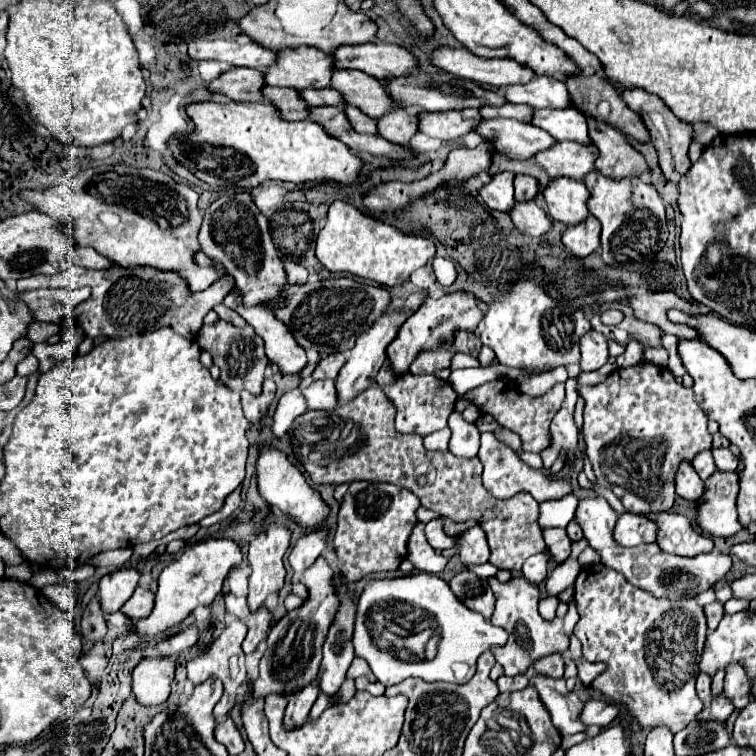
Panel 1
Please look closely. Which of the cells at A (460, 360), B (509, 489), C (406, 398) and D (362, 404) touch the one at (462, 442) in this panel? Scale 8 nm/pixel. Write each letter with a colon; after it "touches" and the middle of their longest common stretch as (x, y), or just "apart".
A: apart
B: touches (478, 444)
C: touches (449, 417)
D: touches (461, 457)

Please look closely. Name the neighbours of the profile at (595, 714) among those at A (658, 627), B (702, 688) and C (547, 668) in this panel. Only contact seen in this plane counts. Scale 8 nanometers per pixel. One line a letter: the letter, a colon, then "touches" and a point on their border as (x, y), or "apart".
A: touches (611, 702)
B: apart
C: apart

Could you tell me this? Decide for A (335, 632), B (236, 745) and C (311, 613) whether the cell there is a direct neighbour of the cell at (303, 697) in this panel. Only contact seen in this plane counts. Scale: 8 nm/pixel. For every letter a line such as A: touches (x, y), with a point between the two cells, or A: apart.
A: touches (318, 686)
B: apart
C: touches (301, 688)

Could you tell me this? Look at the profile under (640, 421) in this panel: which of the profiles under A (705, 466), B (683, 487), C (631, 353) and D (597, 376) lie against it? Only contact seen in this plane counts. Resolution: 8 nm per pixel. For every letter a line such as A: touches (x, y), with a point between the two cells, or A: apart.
A: touches (698, 452)
B: touches (674, 474)
C: touches (631, 366)
D: touches (601, 381)

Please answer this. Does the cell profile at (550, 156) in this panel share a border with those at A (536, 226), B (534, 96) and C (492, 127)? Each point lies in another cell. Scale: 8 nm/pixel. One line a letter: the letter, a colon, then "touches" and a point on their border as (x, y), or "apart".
A: apart
B: apart
C: touches (544, 150)

